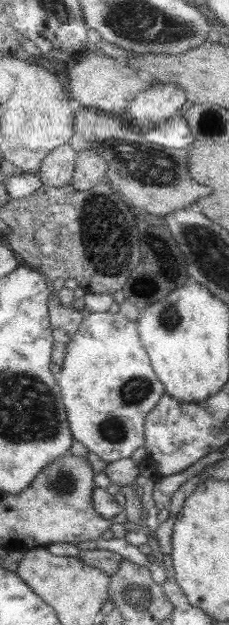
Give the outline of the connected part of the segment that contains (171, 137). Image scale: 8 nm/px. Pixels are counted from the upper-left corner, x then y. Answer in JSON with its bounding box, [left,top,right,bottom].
[147,112,195,147]

